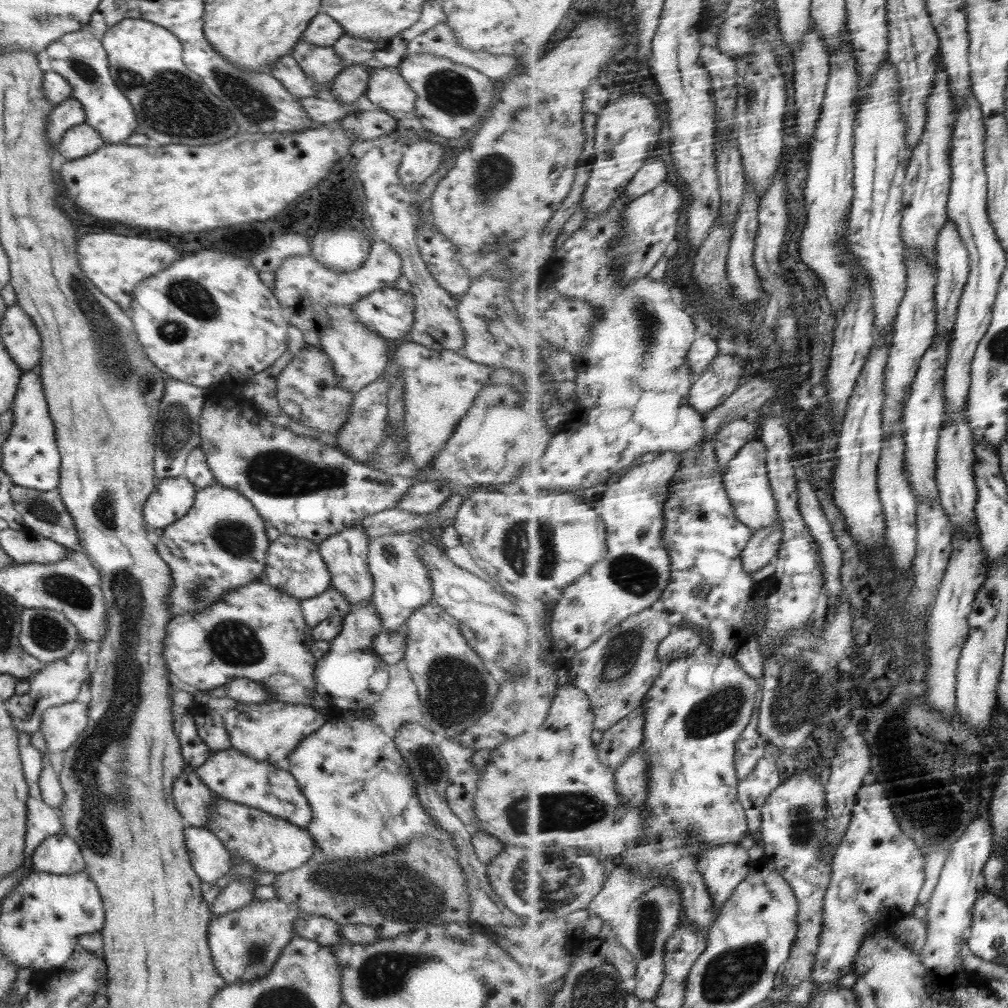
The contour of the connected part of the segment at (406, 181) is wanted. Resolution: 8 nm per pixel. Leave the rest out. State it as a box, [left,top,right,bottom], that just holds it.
[397,140,442,194]

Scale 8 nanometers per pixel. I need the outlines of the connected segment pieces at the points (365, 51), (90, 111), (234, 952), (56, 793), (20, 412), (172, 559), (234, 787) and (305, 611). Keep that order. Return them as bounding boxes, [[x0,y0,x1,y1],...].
[[332,34,386,68],[43,27,138,145],[208,896,299,984],[38,754,64,808],[1,369,61,492],[154,482,271,617],[194,748,313,829],[300,586,351,627]]

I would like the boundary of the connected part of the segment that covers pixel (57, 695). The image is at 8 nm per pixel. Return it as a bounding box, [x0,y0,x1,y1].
[6,646,91,736]

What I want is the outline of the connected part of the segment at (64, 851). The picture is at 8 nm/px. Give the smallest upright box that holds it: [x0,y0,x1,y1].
[32,830,85,874]

